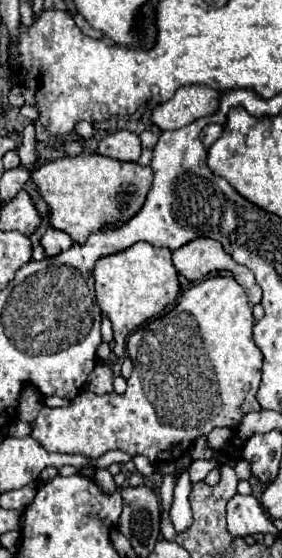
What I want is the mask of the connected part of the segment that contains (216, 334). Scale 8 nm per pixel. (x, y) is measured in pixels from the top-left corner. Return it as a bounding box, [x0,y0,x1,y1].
[31,276,263,462]

